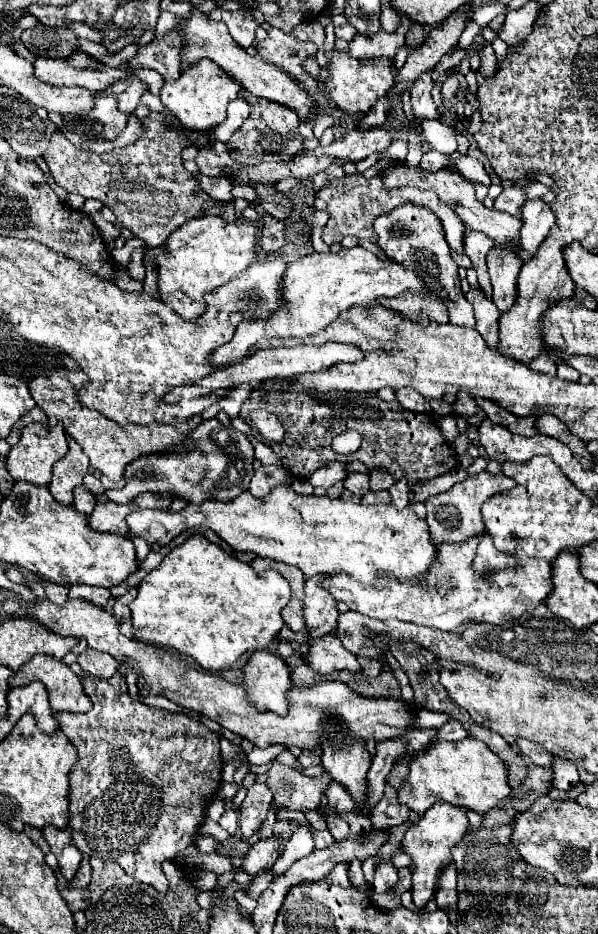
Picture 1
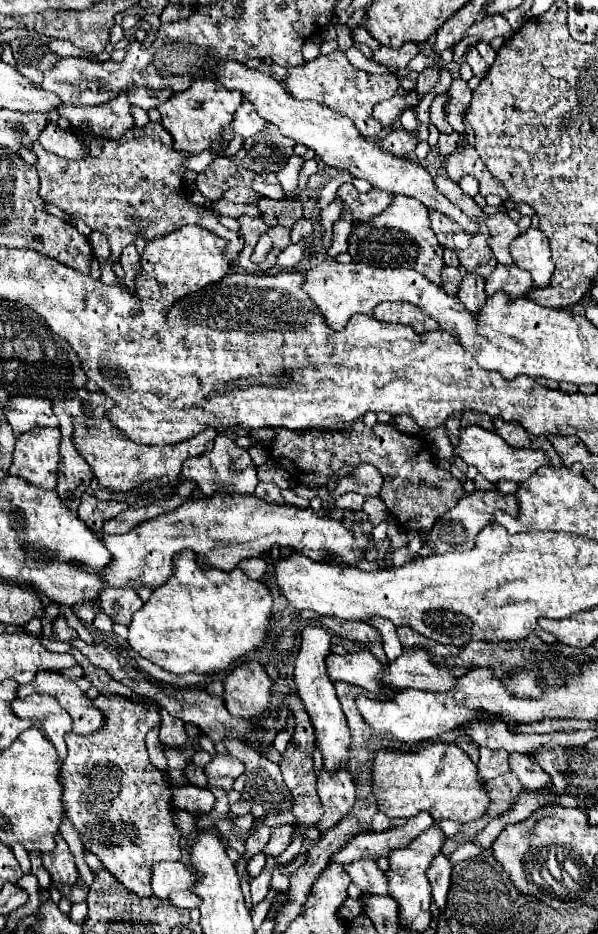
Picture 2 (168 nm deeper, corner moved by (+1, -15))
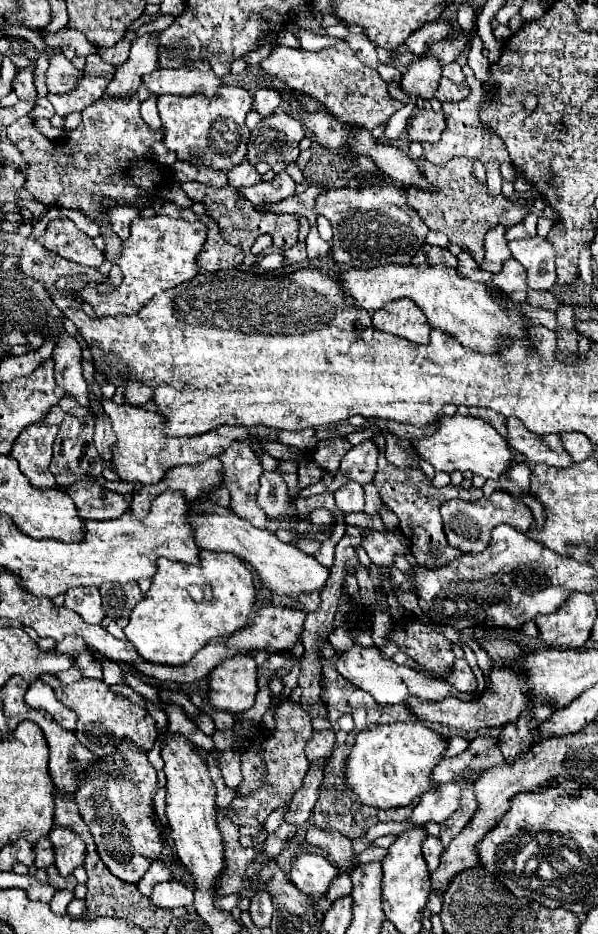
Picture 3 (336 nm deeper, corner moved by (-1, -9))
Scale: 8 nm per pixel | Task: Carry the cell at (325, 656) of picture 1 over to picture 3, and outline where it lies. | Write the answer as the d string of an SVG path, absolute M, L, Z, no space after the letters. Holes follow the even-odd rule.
M352 645L348 651L338 655L336 671L342 677L346 677L352 685L370 693L378 701L378 705L398 705L398 703L404 703L410 695L418 695L424 701L438 701L438 699L444 699L448 695L454 695L452 685L448 685L446 681L438 681L438 679L432 679L432 677L418 673L414 669L396 665L392 659L382 657L378 647Z

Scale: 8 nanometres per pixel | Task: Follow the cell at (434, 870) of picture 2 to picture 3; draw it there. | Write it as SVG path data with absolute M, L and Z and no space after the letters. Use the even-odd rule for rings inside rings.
M428 837L428 839L424 841L424 845L422 845L422 851L424 851L424 859L426 859L426 863L428 863L428 871L434 873L436 867L440 865L440 855L442 855L442 851L444 851L440 839L438 839L438 837Z

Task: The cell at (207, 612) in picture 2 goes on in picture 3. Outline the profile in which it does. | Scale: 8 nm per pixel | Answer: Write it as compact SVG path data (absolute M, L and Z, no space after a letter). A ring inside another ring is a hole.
M202 551L202 565L186 565L162 557L156 563L158 563L158 573L152 577L150 591L136 605L136 609L130 615L130 623L124 629L126 637L134 643L142 659L150 663L178 667L188 663L206 643L214 639L228 639L238 629L248 625L248 615L252 613L256 603L256 585L252 571L234 553Z

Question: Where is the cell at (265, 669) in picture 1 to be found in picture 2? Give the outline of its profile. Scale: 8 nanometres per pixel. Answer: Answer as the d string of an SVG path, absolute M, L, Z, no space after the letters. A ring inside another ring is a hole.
M246 661L238 665L232 673L224 677L224 703L230 715L240 719L252 719L266 713L270 709L270 687L272 679L268 677L264 665L260 665L258 661Z

